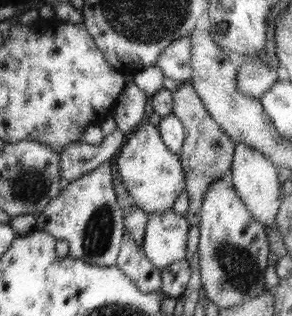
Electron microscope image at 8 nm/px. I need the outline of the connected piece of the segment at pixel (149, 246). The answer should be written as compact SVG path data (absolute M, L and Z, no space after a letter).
M171 210L148 216L141 244L146 258L161 271L179 260L186 260L189 231L192 227L189 220Z

